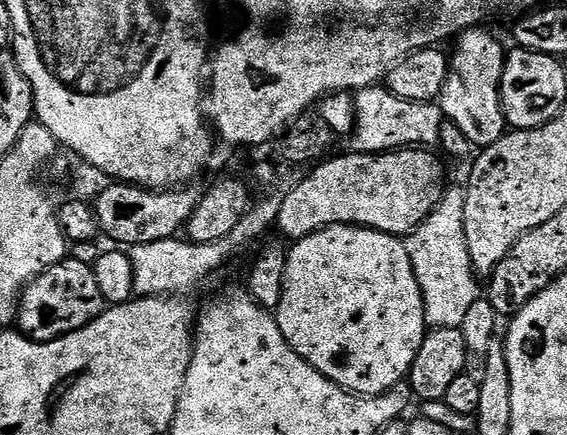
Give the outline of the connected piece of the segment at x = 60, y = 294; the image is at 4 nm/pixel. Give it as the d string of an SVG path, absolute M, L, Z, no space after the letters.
M68 258L45 270L23 289L19 298L17 328L29 339L44 344L81 330L86 324L93 323L104 310L105 301L97 287L94 267Z

